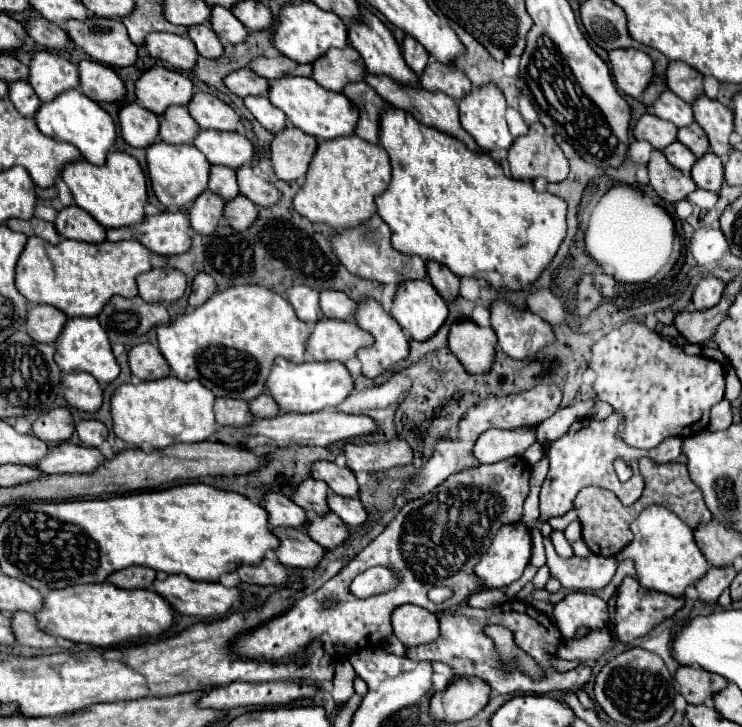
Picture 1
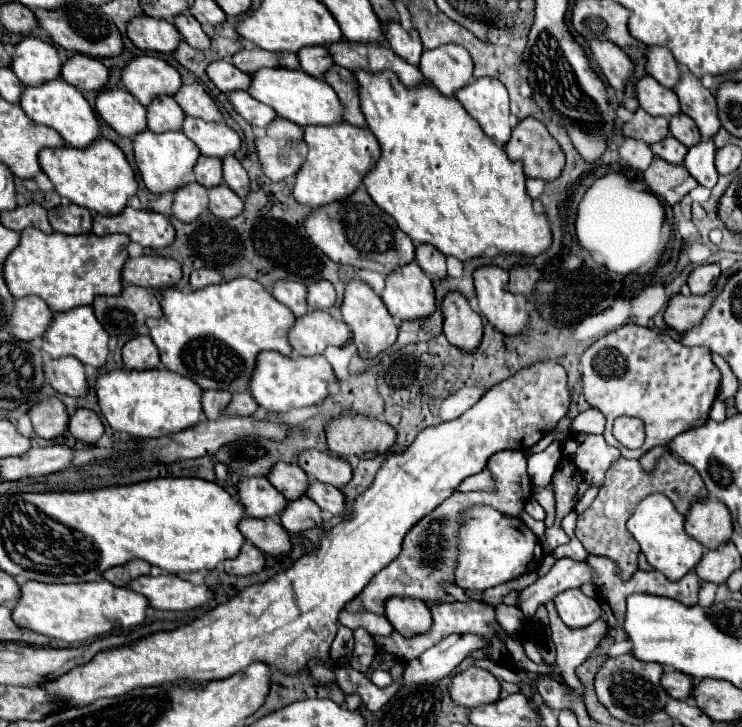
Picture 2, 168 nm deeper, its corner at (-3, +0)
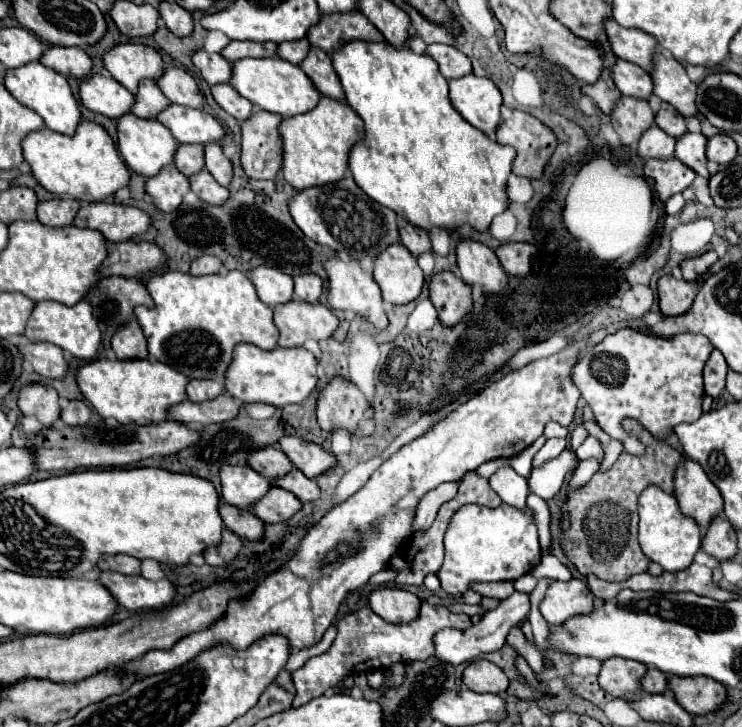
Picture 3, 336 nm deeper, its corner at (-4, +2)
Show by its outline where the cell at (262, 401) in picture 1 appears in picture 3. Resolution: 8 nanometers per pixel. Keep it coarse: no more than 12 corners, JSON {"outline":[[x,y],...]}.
{"outline":[[228,394],[206,402],[184,400],[168,418],[190,428],[224,422],[240,402]]}

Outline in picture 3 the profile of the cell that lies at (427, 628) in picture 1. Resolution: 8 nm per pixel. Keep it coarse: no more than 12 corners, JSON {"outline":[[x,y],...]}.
{"outline":[[380,586],[368,606],[386,622],[412,622],[416,596]]}

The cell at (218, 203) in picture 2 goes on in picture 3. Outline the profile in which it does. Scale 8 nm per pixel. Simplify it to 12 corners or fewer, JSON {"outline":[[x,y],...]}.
{"outline":[[208,170],[188,176],[190,190],[208,204],[224,204],[228,190]]}

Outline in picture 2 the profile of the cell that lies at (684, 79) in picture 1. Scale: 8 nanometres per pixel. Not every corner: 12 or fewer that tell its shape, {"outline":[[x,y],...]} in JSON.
{"outline":[[649,46],[647,72],[665,88],[681,68],[667,48]]}

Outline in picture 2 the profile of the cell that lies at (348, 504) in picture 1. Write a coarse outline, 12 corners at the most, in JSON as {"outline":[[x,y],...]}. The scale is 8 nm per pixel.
{"outline":[[313,480],[307,496],[323,512],[345,514],[345,496],[331,484]]}

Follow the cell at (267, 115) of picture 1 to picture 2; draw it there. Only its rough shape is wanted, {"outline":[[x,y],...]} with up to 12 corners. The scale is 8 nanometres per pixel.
{"outline":[[245,90],[231,92],[233,108],[257,128],[277,118],[275,110]]}

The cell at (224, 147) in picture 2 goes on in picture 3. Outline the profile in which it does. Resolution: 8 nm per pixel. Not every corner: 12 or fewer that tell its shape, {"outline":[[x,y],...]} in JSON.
{"outline":[[170,104],[160,120],[176,142],[218,142],[224,130],[204,110]]}

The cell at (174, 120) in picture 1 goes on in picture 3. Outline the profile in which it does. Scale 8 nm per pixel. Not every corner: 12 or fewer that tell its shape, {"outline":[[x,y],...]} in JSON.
{"outline":[[152,78],[140,80],[130,112],[140,118],[156,118],[168,98]]}

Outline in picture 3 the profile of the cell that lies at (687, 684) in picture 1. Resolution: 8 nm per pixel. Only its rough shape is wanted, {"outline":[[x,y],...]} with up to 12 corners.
{"outline":[[648,668],[640,688],[650,694],[668,692],[666,674]]}

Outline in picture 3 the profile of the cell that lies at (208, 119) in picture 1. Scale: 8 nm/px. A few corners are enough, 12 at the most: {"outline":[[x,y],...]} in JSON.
{"outline":[[164,68],[156,80],[172,104],[202,108],[194,78],[182,68]]}

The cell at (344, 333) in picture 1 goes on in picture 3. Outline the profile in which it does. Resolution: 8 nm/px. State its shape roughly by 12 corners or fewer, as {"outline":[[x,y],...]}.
{"outline":[[324,304],[274,306],[278,346],[326,340],[338,318]]}

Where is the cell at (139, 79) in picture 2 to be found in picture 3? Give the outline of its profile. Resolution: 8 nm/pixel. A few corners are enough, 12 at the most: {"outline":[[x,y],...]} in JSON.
{"outline":[[116,44],[104,68],[136,94],[140,78],[160,78],[164,62],[146,44]]}

